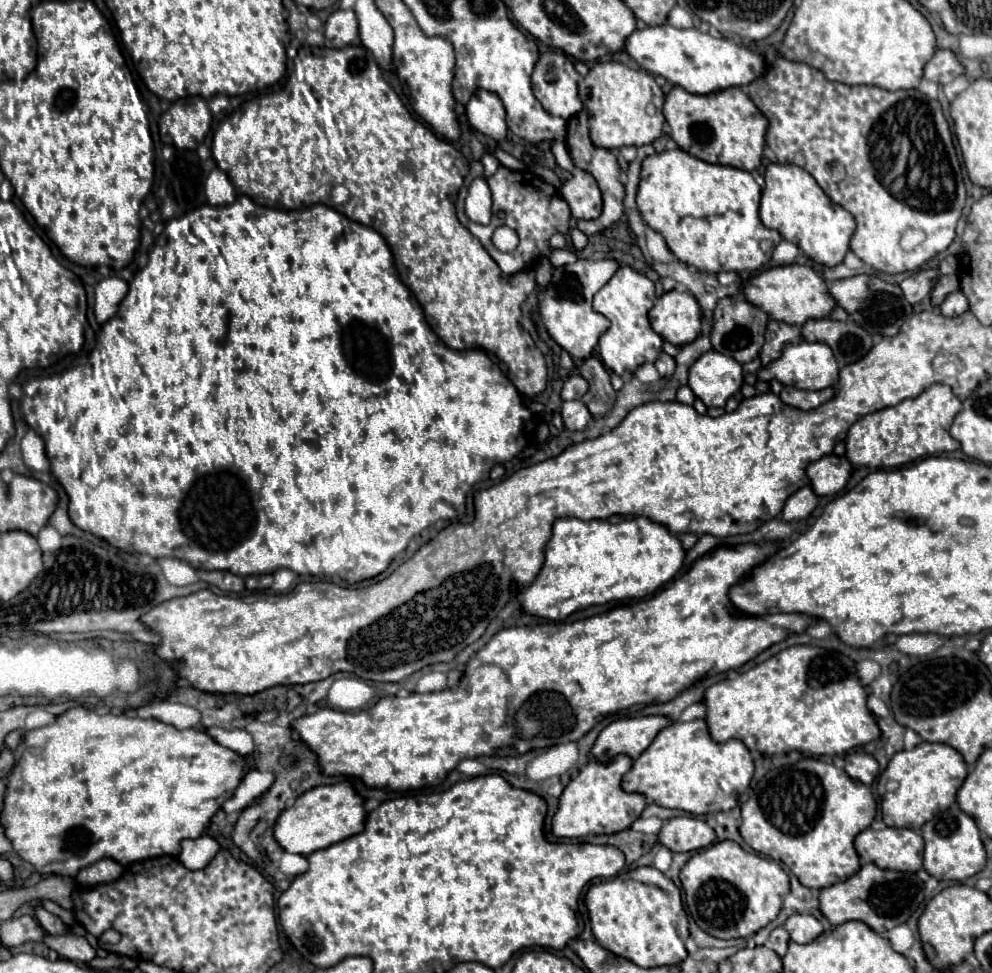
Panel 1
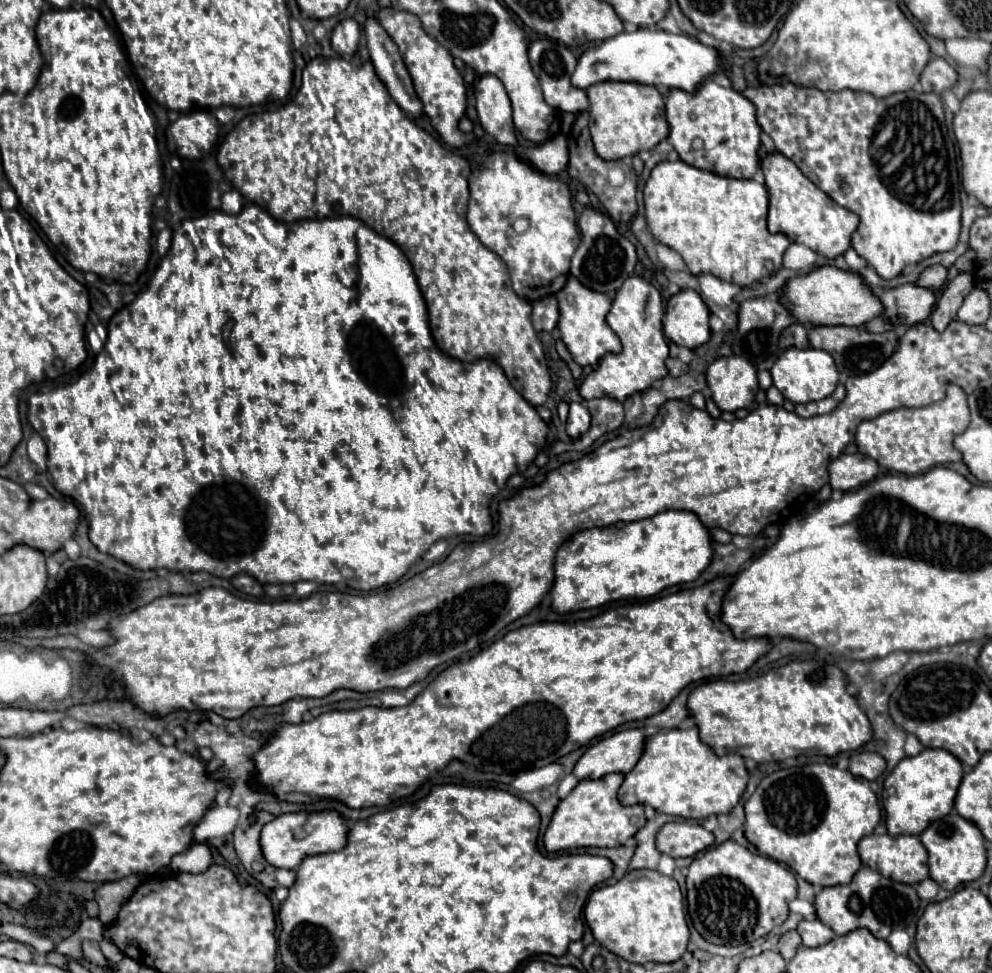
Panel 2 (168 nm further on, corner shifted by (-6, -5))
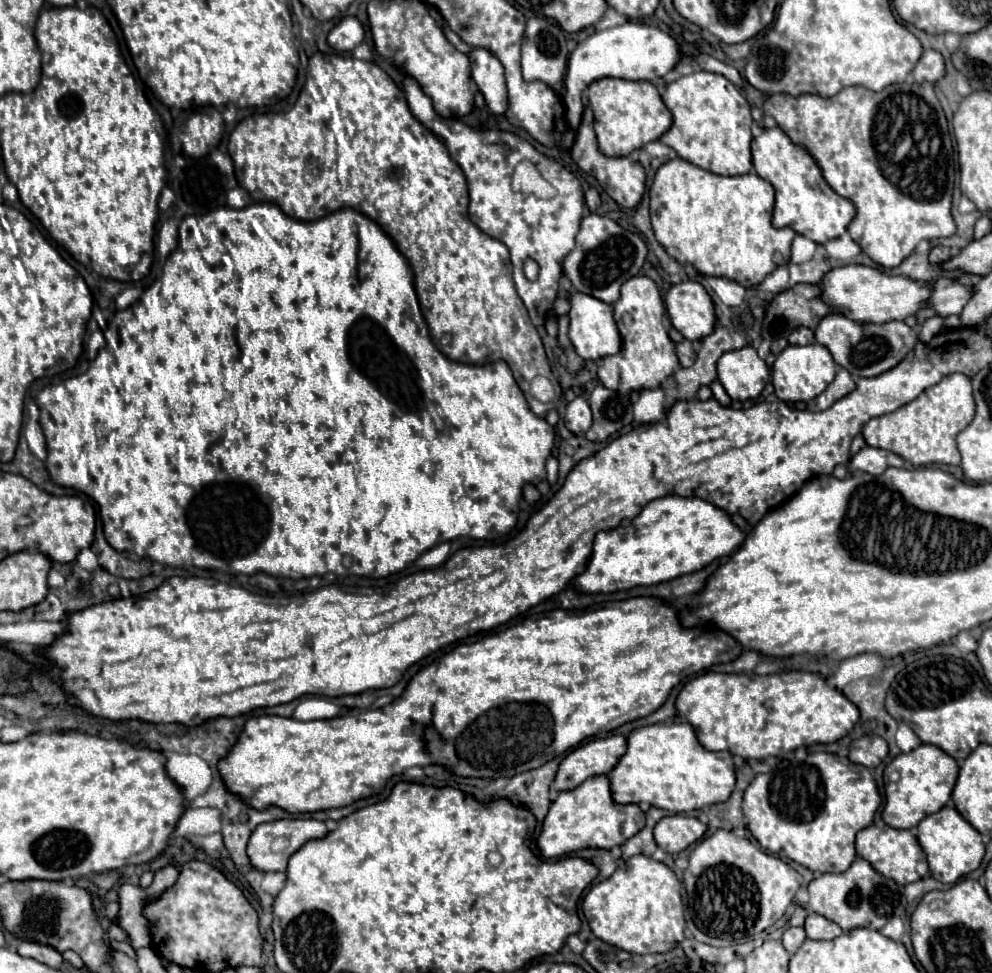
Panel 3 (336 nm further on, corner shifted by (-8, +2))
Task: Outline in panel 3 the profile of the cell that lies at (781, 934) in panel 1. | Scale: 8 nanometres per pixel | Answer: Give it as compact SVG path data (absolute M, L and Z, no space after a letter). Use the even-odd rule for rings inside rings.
M786 928L786 930L784 930L782 944L784 944L784 948L786 948L790 954L794 954L794 952L802 946L804 940L806 940L806 932L804 932L802 928Z

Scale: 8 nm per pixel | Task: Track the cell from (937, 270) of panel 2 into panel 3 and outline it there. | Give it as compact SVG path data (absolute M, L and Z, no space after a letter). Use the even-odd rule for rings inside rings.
M934 246L930 250L930 264L944 262L944 258L950 258L950 256L952 256L952 250L948 246Z

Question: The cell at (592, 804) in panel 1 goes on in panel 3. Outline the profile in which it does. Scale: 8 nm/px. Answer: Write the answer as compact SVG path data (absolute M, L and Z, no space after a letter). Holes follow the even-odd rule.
M590 776L572 792L560 792L550 804L538 836L538 850L544 858L558 858L584 848L622 846L628 838L644 828L644 812L638 804L616 804L610 796L610 782L606 776Z

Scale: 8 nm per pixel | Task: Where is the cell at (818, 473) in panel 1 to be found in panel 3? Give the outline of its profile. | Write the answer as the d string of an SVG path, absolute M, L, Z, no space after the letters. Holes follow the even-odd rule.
M870 446L862 448L856 456L852 456L848 464L850 472L862 470L868 474L882 474L890 466L904 466L904 458L900 458L894 452L888 452L882 448L870 448Z

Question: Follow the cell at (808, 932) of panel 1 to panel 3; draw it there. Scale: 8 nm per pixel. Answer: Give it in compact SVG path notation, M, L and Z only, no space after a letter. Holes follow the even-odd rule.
M808 914L804 930L806 930L808 938L812 938L812 940L834 940L842 934L842 928L836 922L828 920L820 914Z

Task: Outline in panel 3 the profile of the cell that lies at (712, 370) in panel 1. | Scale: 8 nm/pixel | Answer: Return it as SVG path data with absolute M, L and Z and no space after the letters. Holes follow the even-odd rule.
M752 346L726 352L718 360L718 380L732 400L758 398L770 382L770 368Z

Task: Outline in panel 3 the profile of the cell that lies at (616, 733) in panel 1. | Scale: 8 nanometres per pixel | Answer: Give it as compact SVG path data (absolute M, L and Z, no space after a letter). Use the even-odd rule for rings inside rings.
M620 734L608 738L590 740L572 752L560 762L552 786L558 792L568 792L580 786L586 778L596 774L608 774L612 766L622 758L626 750L626 738Z

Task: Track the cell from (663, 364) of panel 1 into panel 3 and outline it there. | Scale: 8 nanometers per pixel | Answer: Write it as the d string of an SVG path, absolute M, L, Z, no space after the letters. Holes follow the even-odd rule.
M682 340L680 344L676 344L676 354L680 358L680 366L684 366L684 368L692 366L696 360L696 352L694 352L690 340Z

